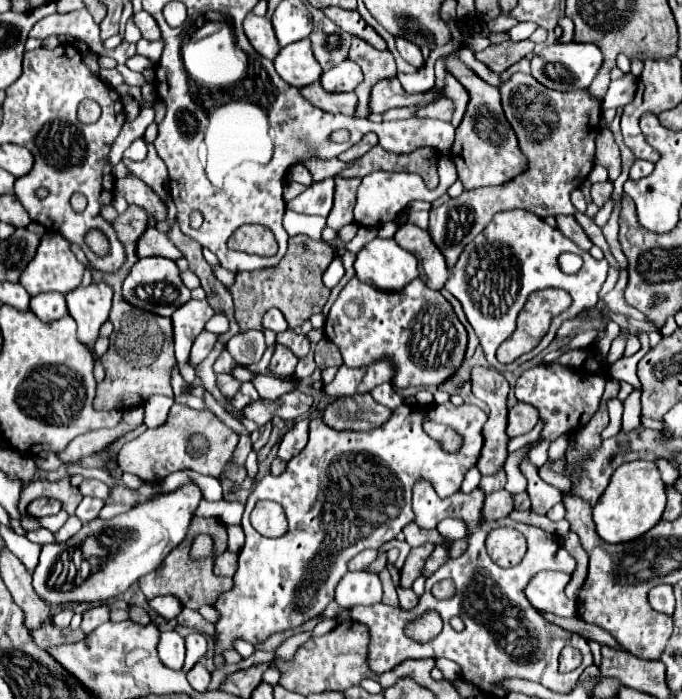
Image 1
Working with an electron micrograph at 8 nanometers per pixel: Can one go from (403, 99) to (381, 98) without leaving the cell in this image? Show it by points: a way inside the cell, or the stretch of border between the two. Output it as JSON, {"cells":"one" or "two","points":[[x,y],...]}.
{"cells":"one","points":[[392,101]]}

